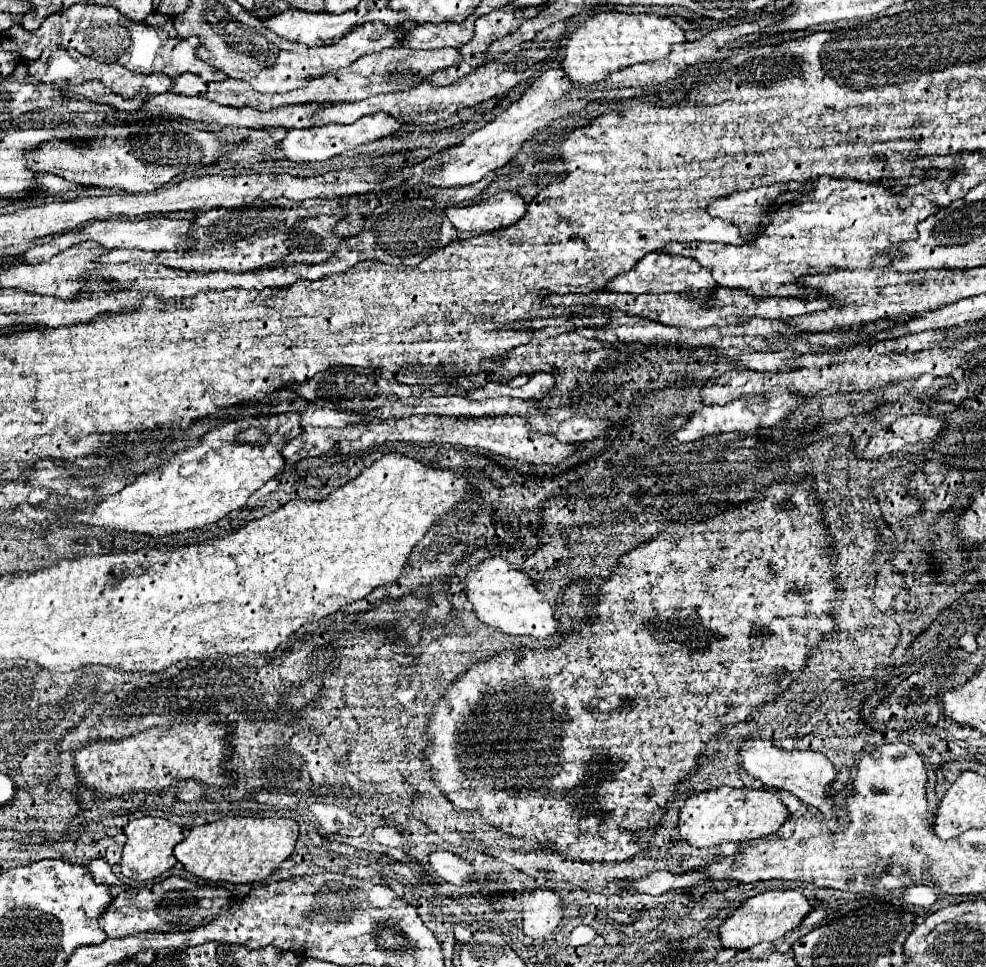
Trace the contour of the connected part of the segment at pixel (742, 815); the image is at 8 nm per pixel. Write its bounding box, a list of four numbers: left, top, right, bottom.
[679,787,789,847]

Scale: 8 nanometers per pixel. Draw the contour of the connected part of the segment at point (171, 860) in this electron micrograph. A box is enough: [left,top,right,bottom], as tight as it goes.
[121,817,185,881]

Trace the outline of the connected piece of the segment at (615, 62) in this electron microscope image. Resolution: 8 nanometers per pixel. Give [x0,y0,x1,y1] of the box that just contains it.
[563,11,685,87]

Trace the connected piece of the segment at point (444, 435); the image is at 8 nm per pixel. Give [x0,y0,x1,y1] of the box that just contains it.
[283,405,575,465]

